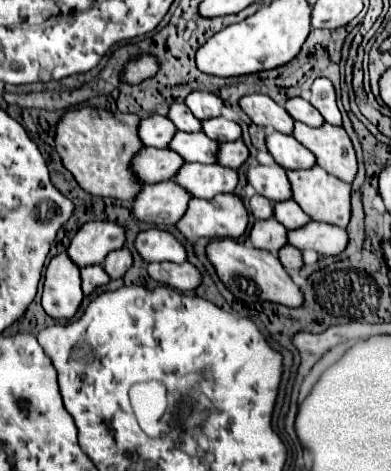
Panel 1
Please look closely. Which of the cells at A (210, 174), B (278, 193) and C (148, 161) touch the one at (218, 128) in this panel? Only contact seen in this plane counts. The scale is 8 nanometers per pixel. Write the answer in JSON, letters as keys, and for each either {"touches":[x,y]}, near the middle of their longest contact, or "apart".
{"A":"apart","B":"apart","C":"apart"}

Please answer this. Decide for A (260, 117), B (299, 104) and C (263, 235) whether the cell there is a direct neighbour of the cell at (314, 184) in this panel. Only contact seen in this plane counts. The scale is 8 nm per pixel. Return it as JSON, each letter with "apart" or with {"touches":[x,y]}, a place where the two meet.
{"A":"apart","B":"apart","C":"apart"}

